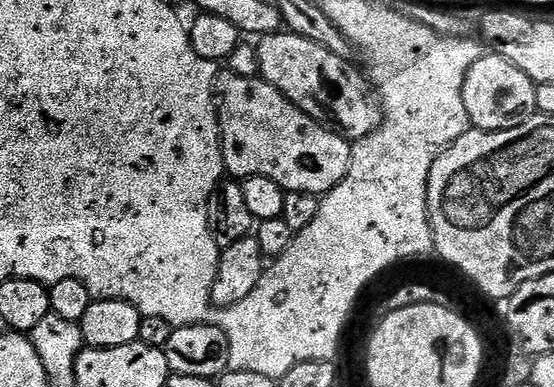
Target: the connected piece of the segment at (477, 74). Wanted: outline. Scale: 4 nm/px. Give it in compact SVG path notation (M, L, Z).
M484 53L466 73L464 100L468 122L478 131L505 131L518 129L518 125L526 125L538 114L536 110L536 84L518 65L510 65L500 55Z

